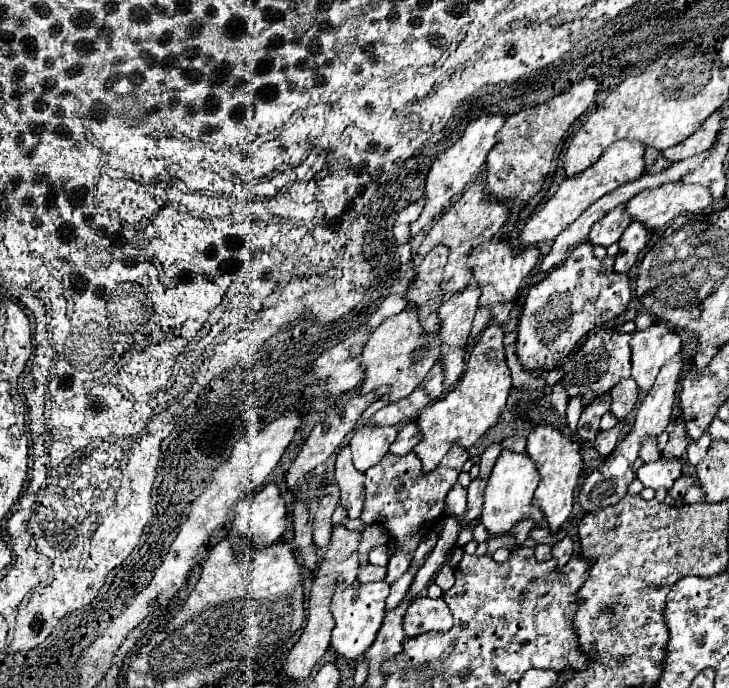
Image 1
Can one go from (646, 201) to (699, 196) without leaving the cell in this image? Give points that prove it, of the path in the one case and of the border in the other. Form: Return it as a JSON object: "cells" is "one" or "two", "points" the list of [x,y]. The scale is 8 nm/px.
{"cells":"one","points":[[672,199]]}

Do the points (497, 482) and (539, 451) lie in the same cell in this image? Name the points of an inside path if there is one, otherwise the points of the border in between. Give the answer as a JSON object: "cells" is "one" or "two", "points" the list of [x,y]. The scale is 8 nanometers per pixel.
{"cells":"two","points":[[526,452],[528,457],[534,460],[540,474],[540,482],[534,493],[533,502],[535,506],[538,506],[543,511],[543,521]]}

